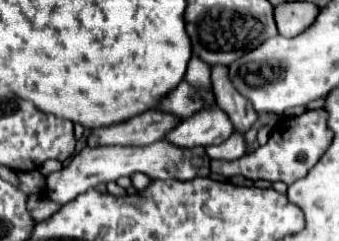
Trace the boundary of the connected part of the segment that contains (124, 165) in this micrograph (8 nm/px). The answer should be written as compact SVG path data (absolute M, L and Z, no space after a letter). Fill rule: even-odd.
M165 139L155 141L145 147L121 147L121 145L109 145L109 147L85 147L77 155L73 155L71 163L63 167L57 173L51 173L47 177L47 195L59 205L65 205L73 201L79 193L85 193L87 189L93 189L99 183L117 181L119 177L129 177L135 171L141 171L149 175L151 179L193 179L201 175L209 175L209 157L205 153L205 147L193 147L193 149L181 149Z

